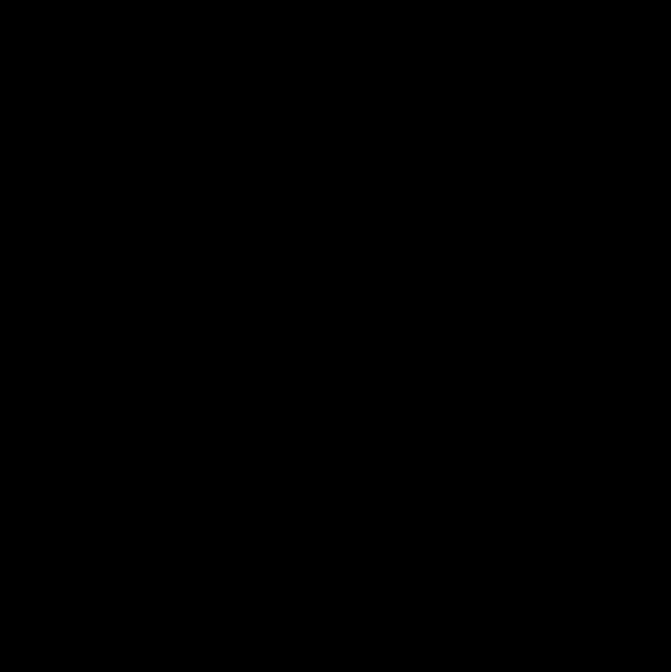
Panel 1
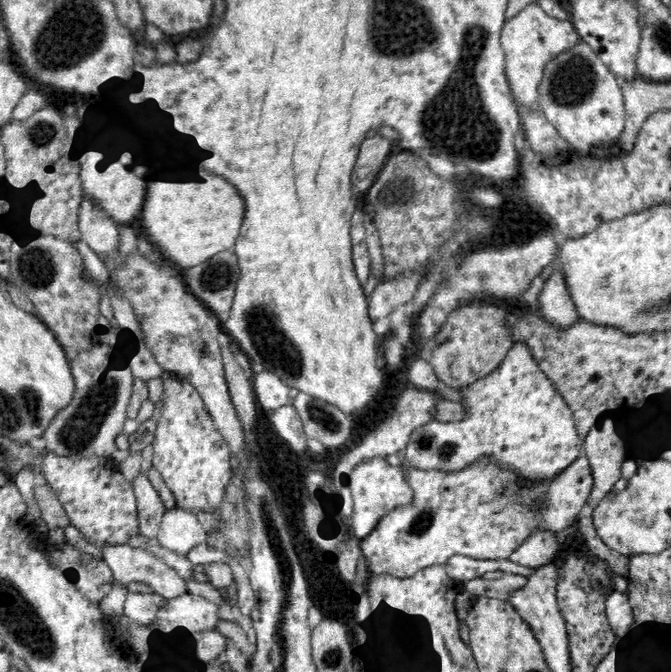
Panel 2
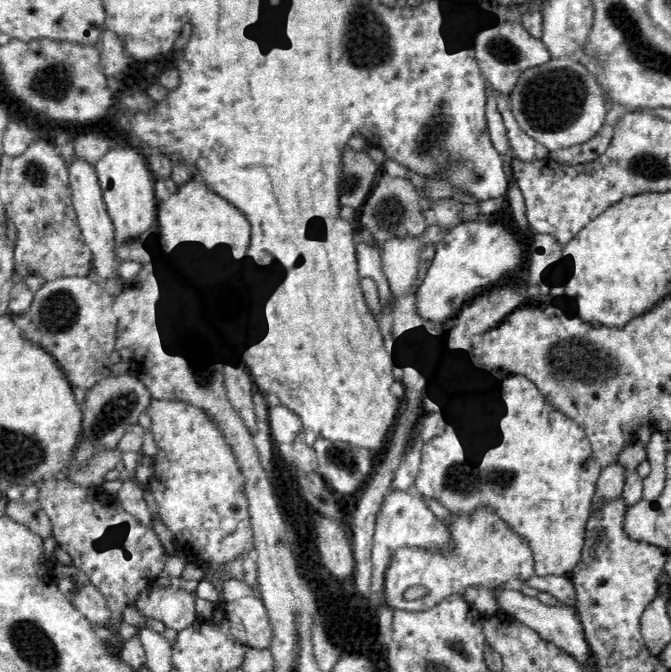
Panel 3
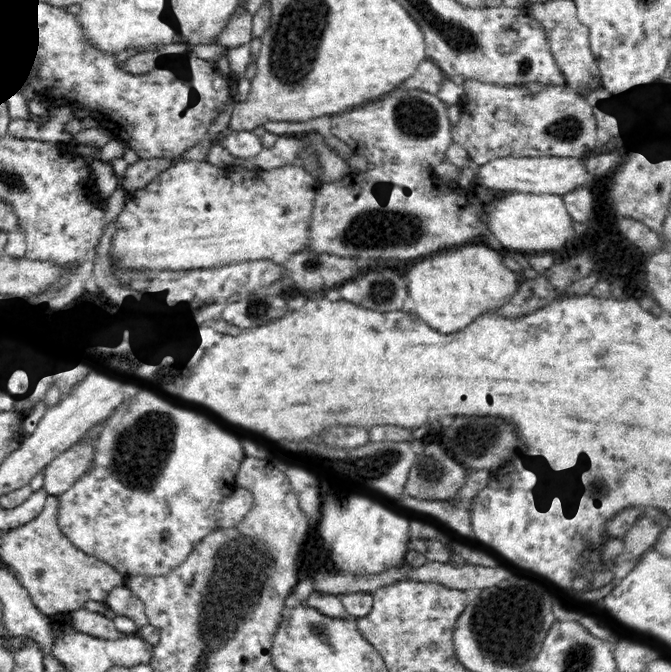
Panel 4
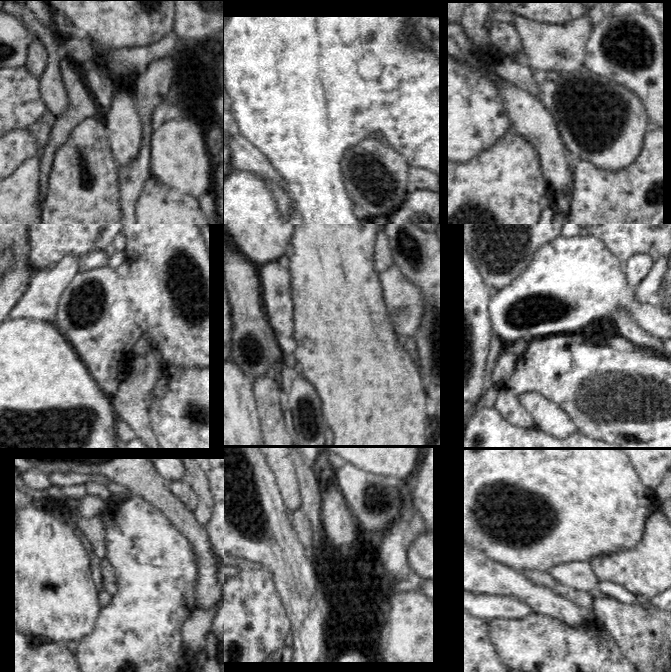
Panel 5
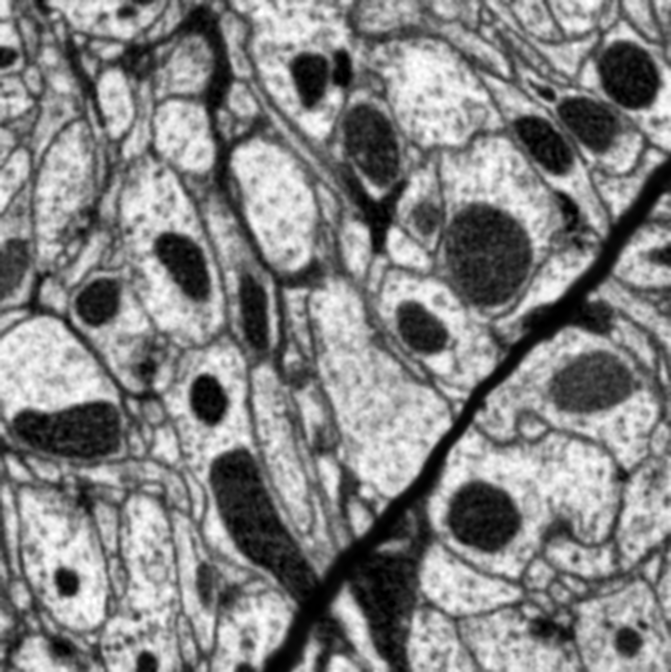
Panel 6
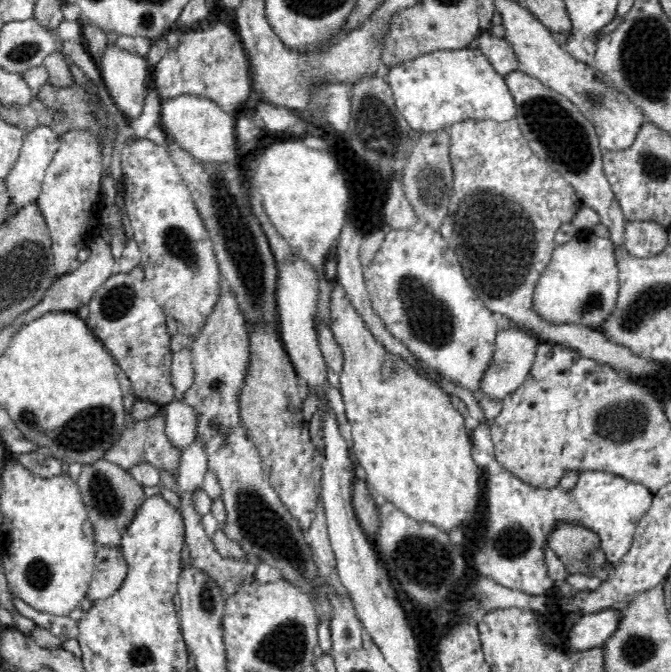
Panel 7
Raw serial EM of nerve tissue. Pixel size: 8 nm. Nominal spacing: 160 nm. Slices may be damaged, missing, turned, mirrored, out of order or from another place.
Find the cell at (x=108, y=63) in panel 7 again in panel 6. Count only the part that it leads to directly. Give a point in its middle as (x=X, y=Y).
(x=116, y=105)

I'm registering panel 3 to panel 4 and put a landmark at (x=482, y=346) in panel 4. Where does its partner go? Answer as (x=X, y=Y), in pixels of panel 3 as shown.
(x=263, y=191)

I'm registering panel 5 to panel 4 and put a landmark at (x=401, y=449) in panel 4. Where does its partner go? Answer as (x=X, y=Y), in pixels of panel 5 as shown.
(x=400, y=242)

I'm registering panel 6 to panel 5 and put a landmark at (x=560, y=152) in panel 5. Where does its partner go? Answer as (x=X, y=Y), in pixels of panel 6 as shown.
(x=562, y=162)

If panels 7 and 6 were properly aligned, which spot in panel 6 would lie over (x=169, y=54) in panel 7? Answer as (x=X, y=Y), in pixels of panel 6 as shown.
(x=157, y=45)

